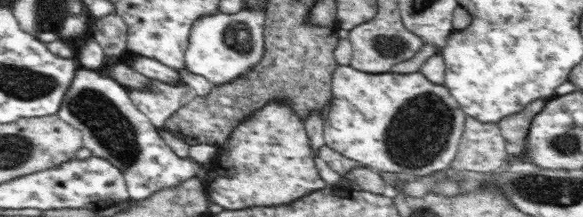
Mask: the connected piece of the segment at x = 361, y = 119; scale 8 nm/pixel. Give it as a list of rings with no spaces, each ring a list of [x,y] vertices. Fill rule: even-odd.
[[[338,65],[334,69],[332,77],[332,100],[329,103],[327,113],[325,113],[323,123],[323,137],[325,143],[329,148],[337,151],[337,153],[343,155],[347,159],[353,162],[359,162],[361,165],[367,168],[373,168],[378,170],[380,173],[399,173],[407,177],[414,176],[428,176],[429,174],[446,170],[450,167],[451,162],[454,161],[457,150],[459,149],[459,143],[464,132],[466,113],[461,109],[459,103],[448,91],[445,85],[439,85],[431,82],[431,80],[425,77],[425,74],[420,71],[414,74],[403,74],[403,73],[379,73],[379,74],[368,74],[364,71],[359,71],[350,65]]]

